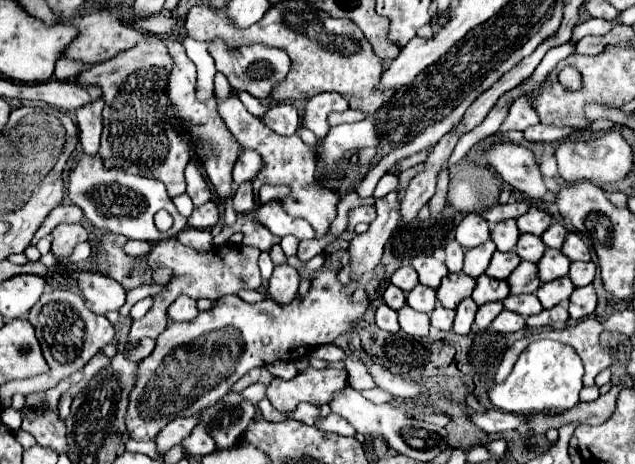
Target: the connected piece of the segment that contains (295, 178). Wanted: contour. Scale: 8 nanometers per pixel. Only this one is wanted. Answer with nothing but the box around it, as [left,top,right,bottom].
[219,93,355,239]

